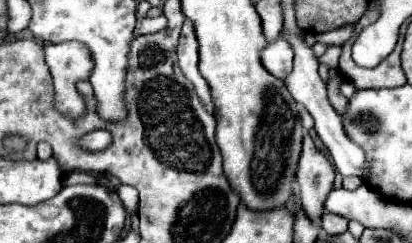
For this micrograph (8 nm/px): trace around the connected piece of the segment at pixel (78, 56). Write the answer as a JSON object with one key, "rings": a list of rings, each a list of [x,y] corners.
{"rings":[[[67,41],[57,45],[45,45],[45,63],[53,75],[53,107],[61,115],[79,117],[85,109],[79,109],[79,91],[75,83],[89,77],[91,55],[79,41]]]}

